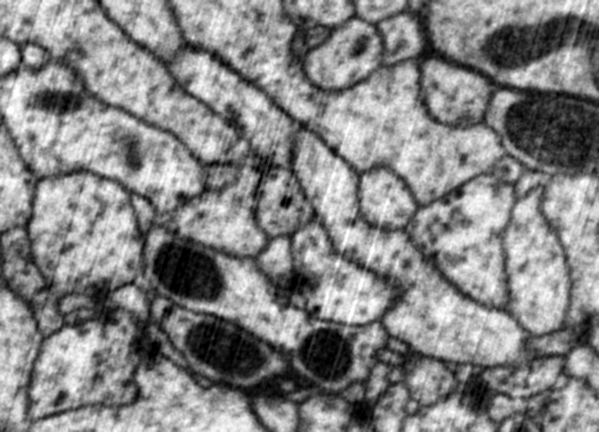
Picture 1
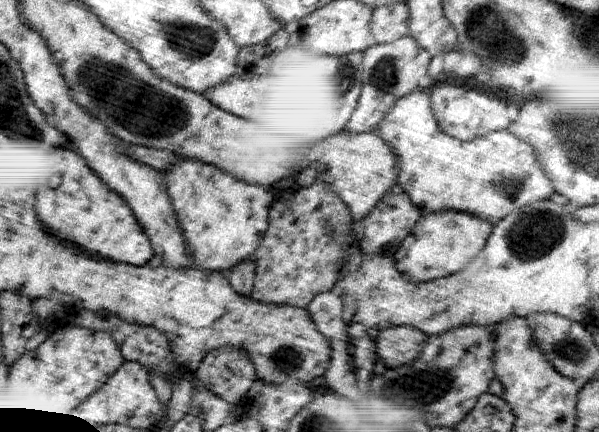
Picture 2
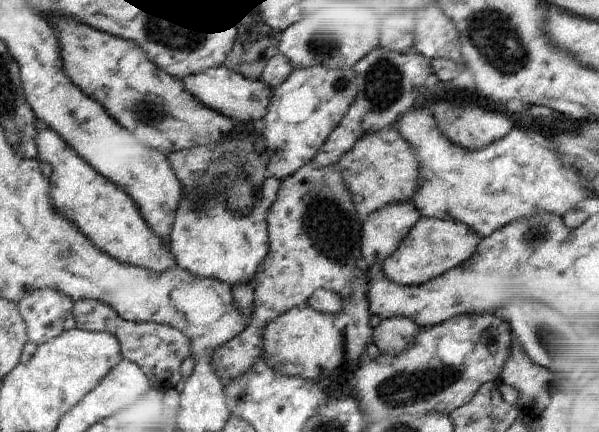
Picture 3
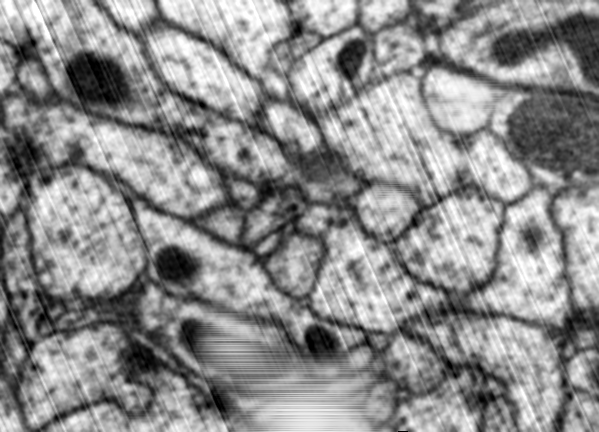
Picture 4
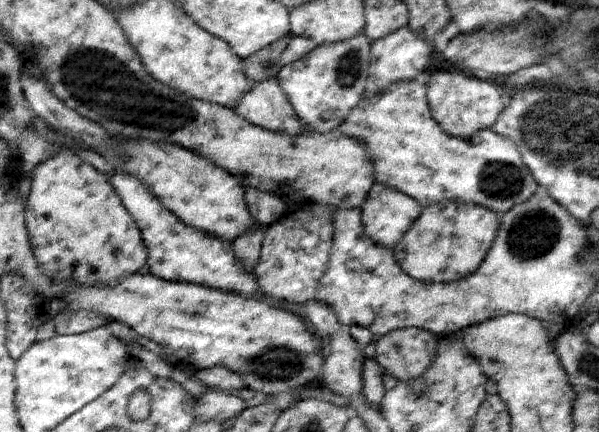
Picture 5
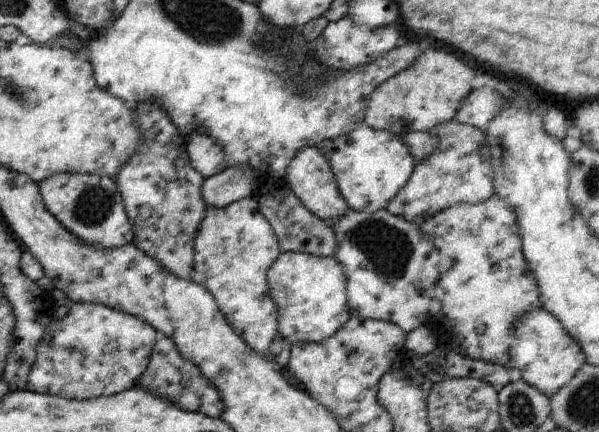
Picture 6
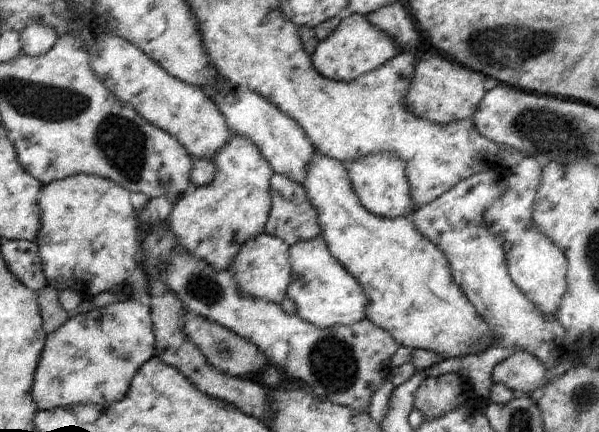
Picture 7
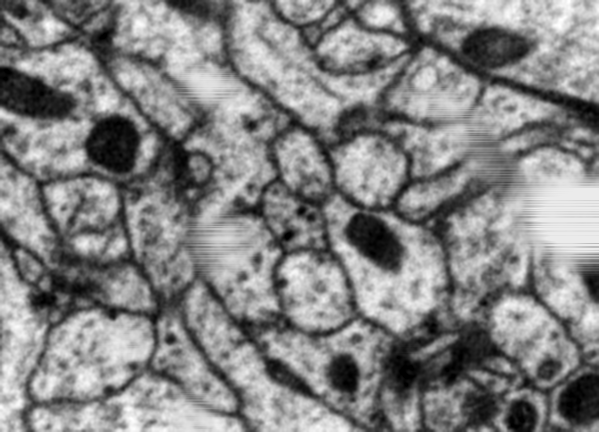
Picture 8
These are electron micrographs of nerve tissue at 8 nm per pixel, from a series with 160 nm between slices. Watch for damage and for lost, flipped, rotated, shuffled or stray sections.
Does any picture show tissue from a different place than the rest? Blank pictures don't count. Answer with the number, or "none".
none

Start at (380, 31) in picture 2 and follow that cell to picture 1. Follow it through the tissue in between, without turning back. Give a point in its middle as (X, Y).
(375, 2)

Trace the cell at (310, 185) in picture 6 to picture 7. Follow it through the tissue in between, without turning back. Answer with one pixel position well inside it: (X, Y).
(285, 147)

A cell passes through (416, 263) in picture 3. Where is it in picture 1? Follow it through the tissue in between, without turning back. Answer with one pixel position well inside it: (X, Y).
(462, 234)

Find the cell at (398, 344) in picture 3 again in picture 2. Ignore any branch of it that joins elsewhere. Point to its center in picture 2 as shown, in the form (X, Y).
(395, 346)

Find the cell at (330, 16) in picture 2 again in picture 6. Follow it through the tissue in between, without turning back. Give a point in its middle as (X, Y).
(287, 6)

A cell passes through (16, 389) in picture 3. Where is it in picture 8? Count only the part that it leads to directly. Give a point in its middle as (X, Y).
(93, 353)

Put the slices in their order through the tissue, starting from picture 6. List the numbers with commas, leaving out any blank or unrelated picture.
6, 8, 7, 1, 4, 5, 2, 3

